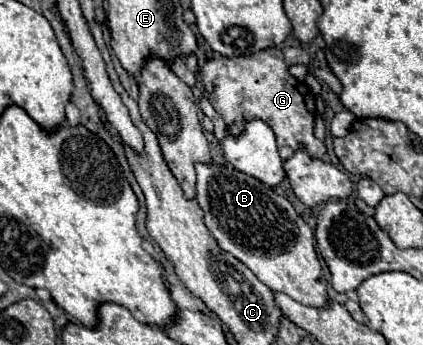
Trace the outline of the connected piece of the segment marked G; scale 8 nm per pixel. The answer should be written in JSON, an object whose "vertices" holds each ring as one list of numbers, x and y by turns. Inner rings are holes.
{"vertices":[[269,47,245,57,213,57,201,67,201,79,211,105,231,127,229,133,241,135,249,121,261,119,273,129,283,161,297,149,305,149,313,159,323,159,325,143,313,133,315,95,303,81,289,75,281,49]]}

